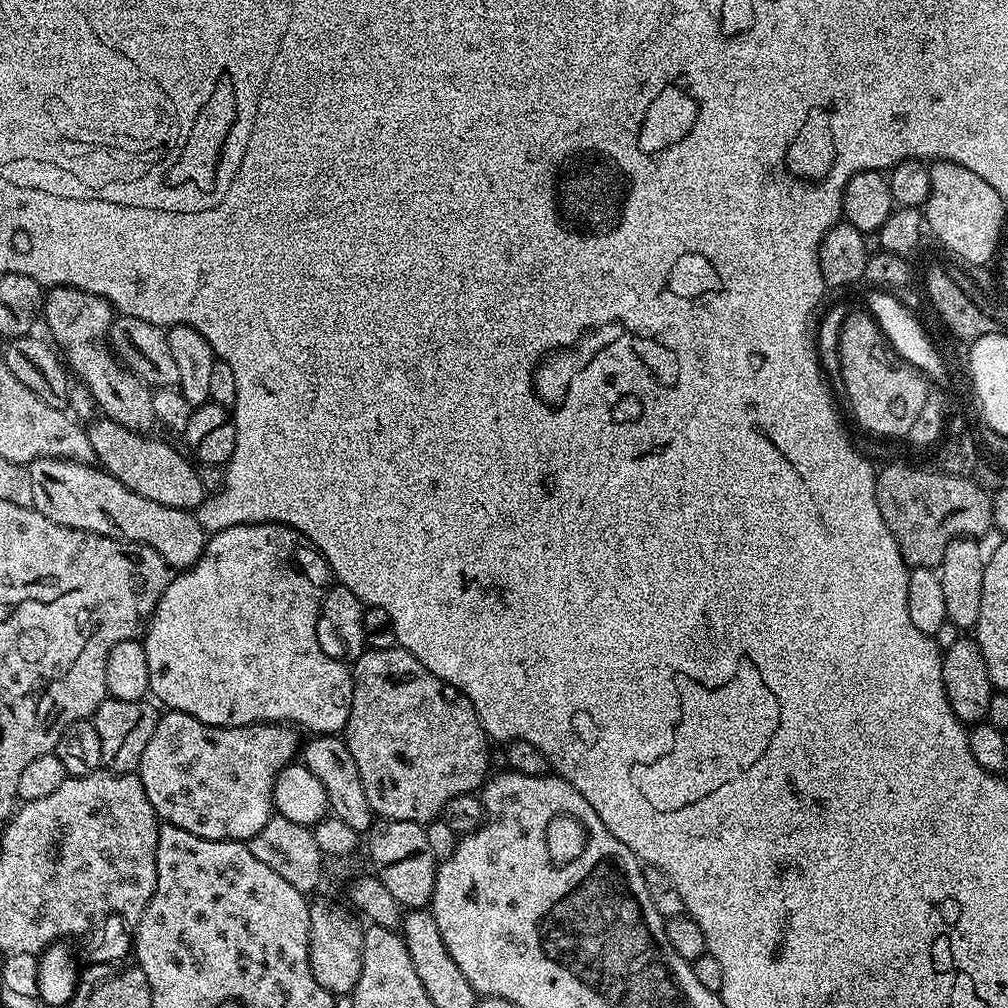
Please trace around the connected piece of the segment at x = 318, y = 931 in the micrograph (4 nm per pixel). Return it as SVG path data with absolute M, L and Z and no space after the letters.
M314 900L309 910L311 972L318 984L331 994L349 995L361 973L363 927L349 909L346 911L340 905L326 900Z

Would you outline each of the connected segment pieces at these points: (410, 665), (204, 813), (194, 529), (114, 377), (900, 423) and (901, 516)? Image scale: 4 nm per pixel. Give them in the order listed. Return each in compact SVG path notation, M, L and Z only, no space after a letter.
M399 646L368 648L355 657L350 671L352 705L342 739L350 746L350 754L354 754L358 774L362 774L362 790L366 790L366 799L377 817L427 825L443 813L450 798L484 787L490 775L490 740L484 735L474 706L462 692L430 674L414 654Z
M165 711L160 717L158 726L154 726L154 735L150 742L146 742L146 750L142 750L142 762L138 769L138 775L142 786L146 790L146 798L150 798L150 806L154 806L157 816L165 824L173 824L198 838L210 838L211 840L238 840L247 842L266 826L266 822L274 814L272 807L272 791L274 782L278 774L286 767L287 764L293 763L297 759L298 749L301 747L302 740L299 740L297 729L287 722L279 724L251 724L250 726L238 726L237 728L219 728L198 722L198 718L190 718L190 714L181 712Z
M43 456L33 460L27 469L33 486L31 507L50 518L50 522L58 522L58 526L115 540L128 540L131 544L145 544L153 548L172 570L194 566L204 552L204 527L189 509L150 502L150 498L134 494L134 490L122 486L118 478L99 466Z
M62 284L49 287L43 297L42 320L48 323L47 335L63 354L67 367L72 367L81 382L88 387L93 402L104 411L101 413L107 419L118 422L118 426L126 426L131 432L148 434L151 428L157 427L152 401L153 389L143 384L116 359L108 342L108 331L113 319L112 304L106 298L86 290Z
M849 311L840 332L840 360L842 380L849 396L848 408L852 416L868 432L876 436L907 437L910 426L914 425L917 413L925 405L926 389L917 377L917 368L902 361L883 334L878 321L867 311Z
M906 462L888 464L877 471L876 501L909 569L935 569L942 562L952 535L960 531L980 532L988 522L988 505L976 488L964 480L909 471Z

